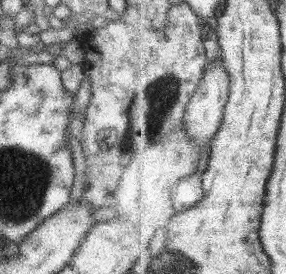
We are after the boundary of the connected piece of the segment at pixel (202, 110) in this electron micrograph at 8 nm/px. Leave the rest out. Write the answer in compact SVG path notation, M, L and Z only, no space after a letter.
M218 57L207 66L204 80L190 101L183 120L193 142L202 148L211 148L227 110L231 86L223 60L223 57Z

